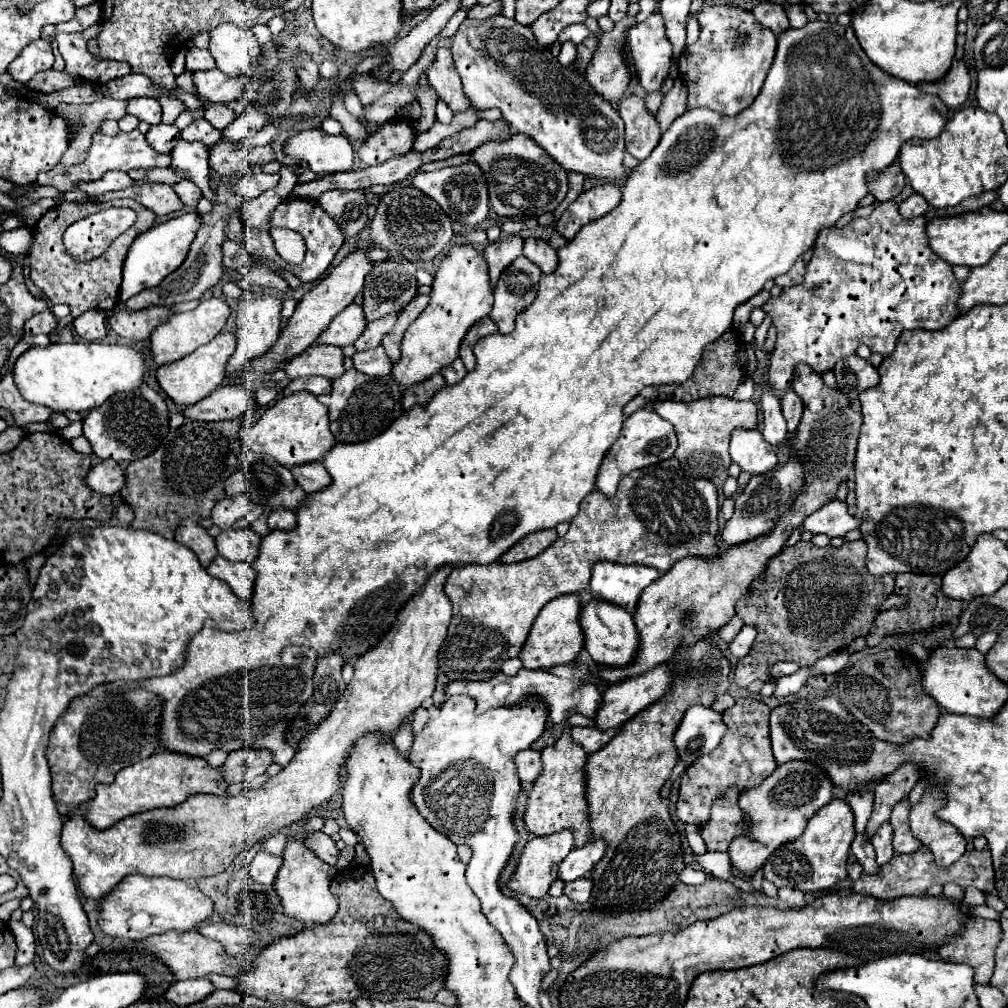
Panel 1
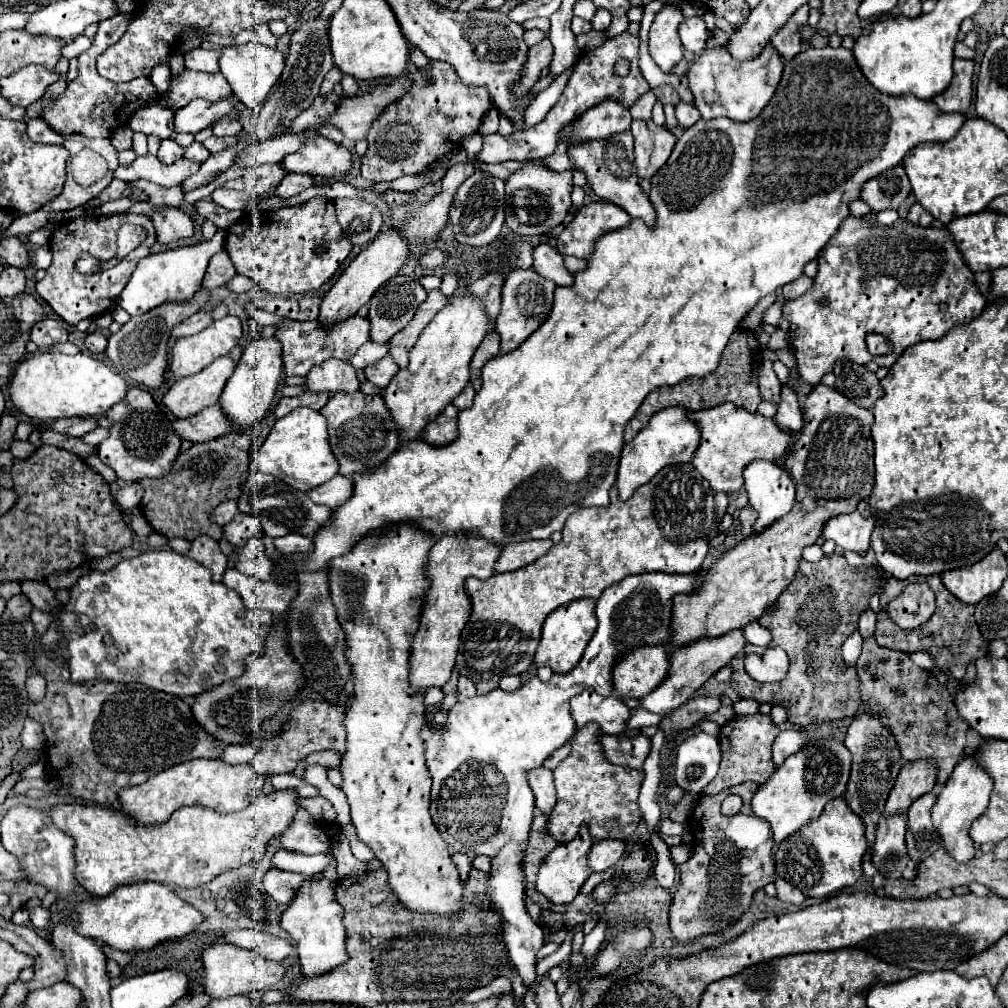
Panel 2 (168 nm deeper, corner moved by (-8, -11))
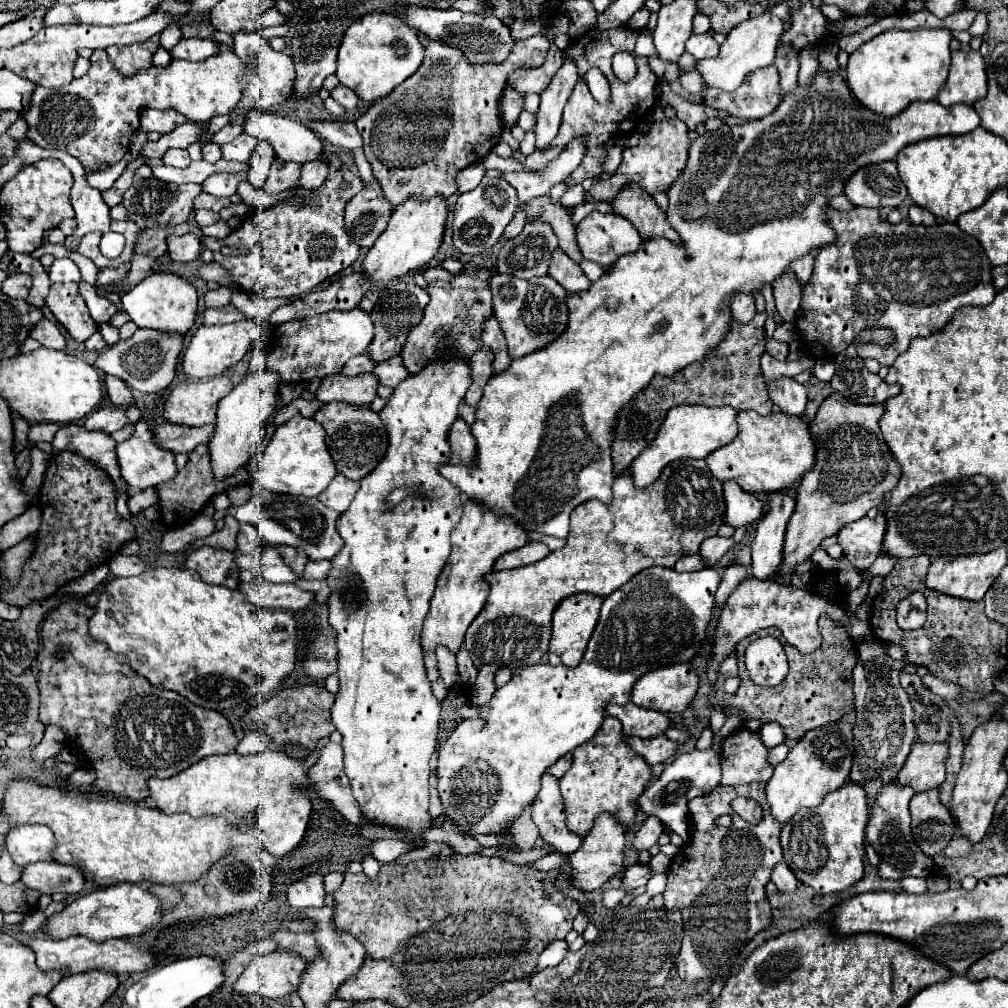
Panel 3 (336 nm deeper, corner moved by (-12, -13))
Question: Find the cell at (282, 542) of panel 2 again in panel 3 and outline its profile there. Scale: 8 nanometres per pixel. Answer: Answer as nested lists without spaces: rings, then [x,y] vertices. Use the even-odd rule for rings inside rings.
[[[322,560],[322,562],[308,562],[306,570],[304,570],[304,578],[306,580],[326,580],[328,578],[328,570],[330,570],[330,562]]]

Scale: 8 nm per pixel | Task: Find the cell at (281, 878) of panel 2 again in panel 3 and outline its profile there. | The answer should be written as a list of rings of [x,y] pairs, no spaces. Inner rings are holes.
[[[320,874],[306,876],[292,886],[288,886],[288,904],[294,910],[306,910],[306,908],[322,908],[324,906],[324,882]]]

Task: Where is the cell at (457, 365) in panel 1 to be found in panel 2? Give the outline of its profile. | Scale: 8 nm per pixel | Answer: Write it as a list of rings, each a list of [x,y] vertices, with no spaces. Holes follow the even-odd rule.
[[[468,382],[468,384],[466,384],[466,388],[464,388],[456,398],[454,398],[454,402],[452,402],[452,404],[456,404],[460,410],[470,408],[470,406],[472,406],[472,400],[474,400],[474,394],[476,394],[476,392],[474,392],[472,384]]]

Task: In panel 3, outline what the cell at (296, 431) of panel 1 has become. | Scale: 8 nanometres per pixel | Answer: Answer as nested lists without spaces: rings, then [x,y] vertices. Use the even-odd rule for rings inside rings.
[[[294,416],[276,428],[272,440],[262,452],[256,472],[252,472],[252,484],[258,484],[264,490],[276,494],[318,496],[328,488],[334,476],[336,476],[336,466],[326,450],[324,428],[320,428],[320,424],[314,418]]]

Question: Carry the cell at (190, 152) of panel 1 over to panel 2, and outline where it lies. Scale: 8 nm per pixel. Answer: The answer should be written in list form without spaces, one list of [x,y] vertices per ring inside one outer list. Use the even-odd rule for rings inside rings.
[[[194,142],[194,144],[188,146],[186,152],[184,152],[184,158],[186,158],[186,160],[194,160],[194,162],[204,162],[208,156],[210,156],[210,152],[208,152],[200,142]]]

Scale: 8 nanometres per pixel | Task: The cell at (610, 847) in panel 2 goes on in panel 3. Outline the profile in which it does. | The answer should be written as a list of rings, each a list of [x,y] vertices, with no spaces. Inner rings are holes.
[[[652,816],[646,818],[644,824],[640,826],[640,830],[638,830],[636,836],[634,836],[634,848],[636,848],[636,850],[648,850],[652,844],[658,842],[658,838],[660,838],[662,832],[664,832],[662,822],[658,822],[658,820],[652,818]]]

